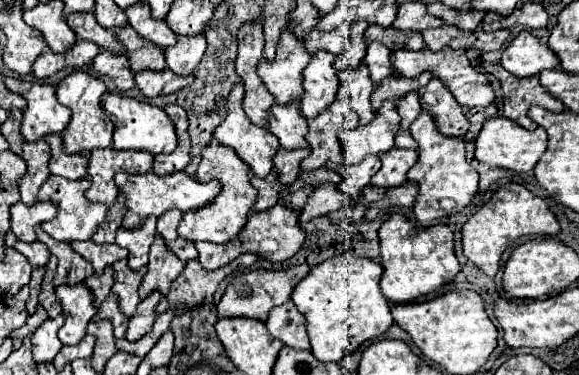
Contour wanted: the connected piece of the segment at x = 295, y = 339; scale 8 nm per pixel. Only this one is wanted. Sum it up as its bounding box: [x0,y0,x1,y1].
[266,301,310,349]

